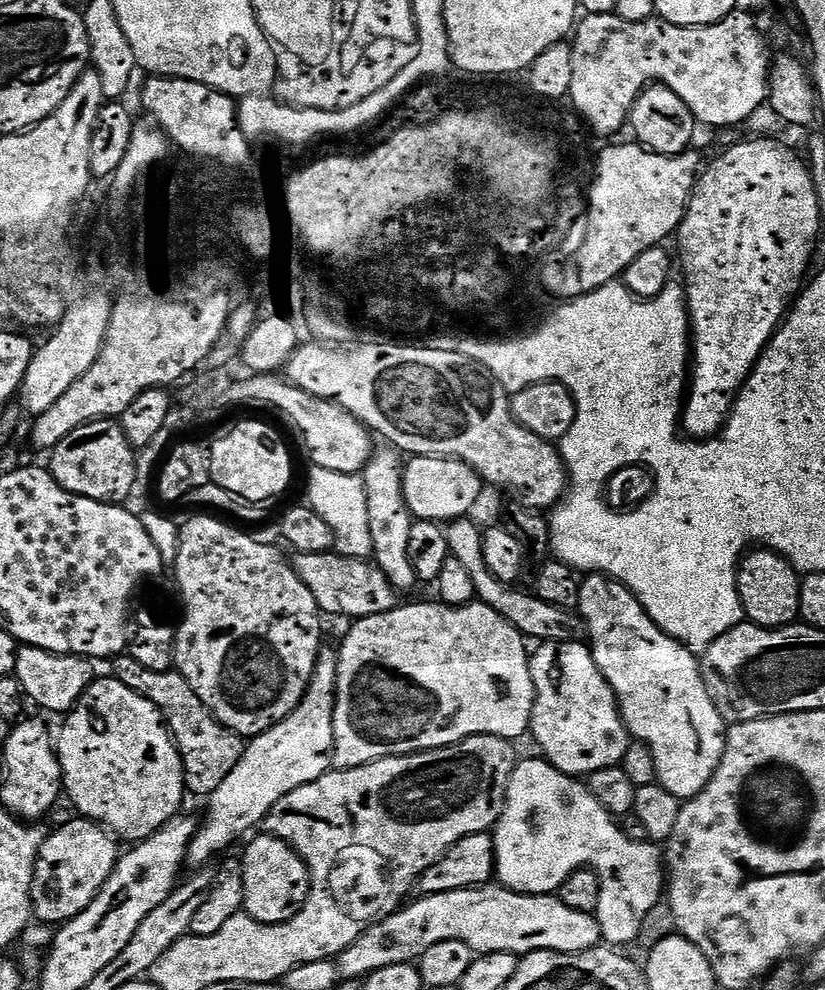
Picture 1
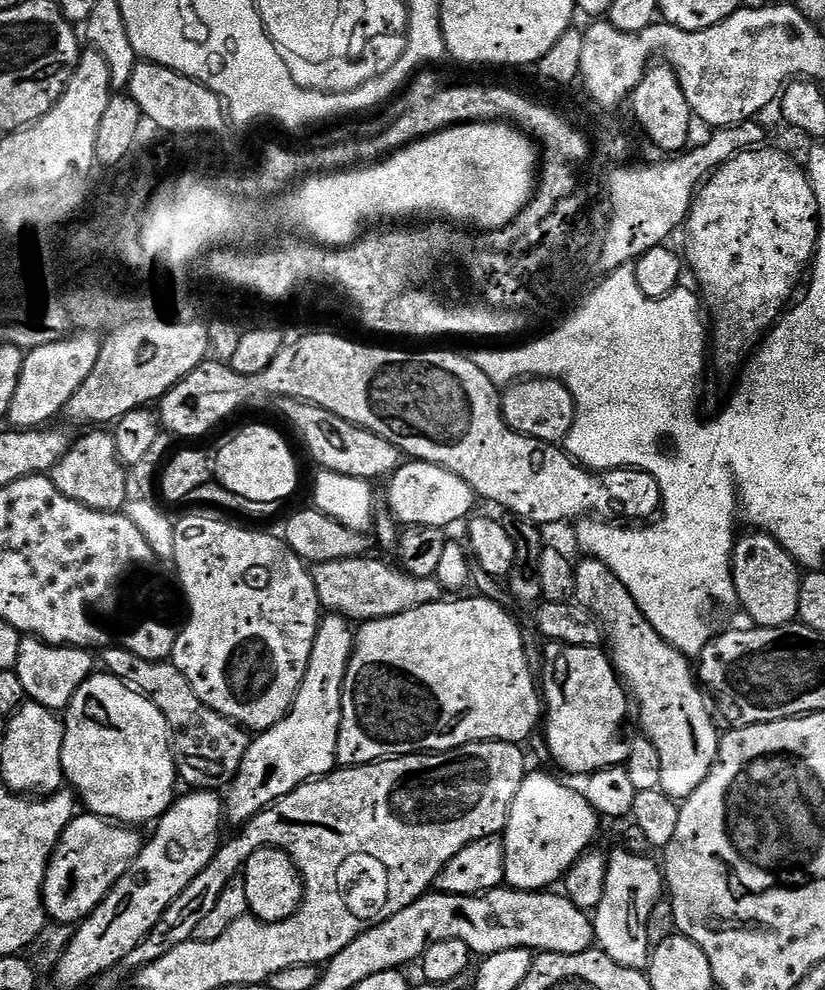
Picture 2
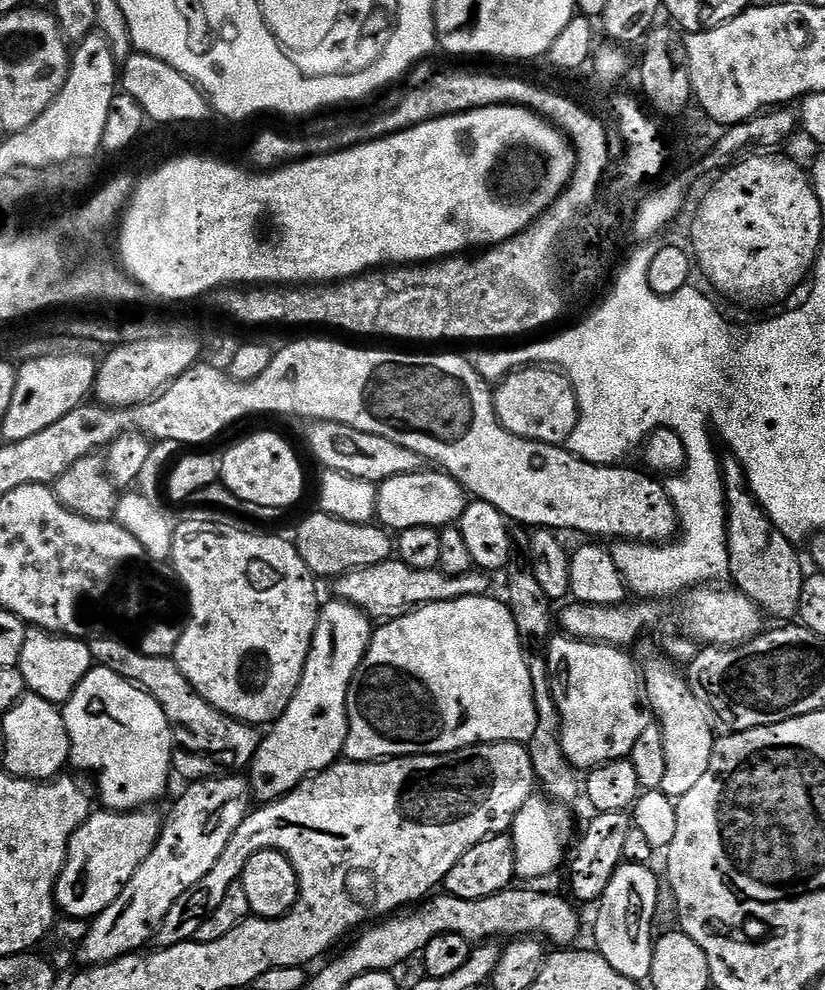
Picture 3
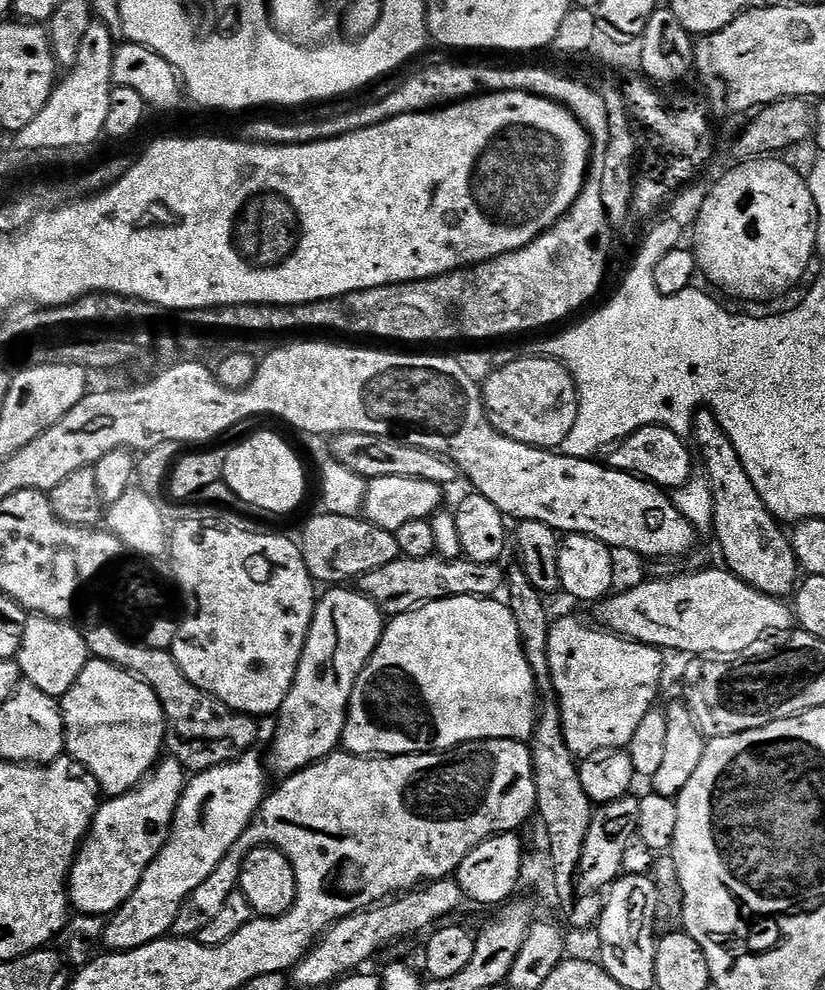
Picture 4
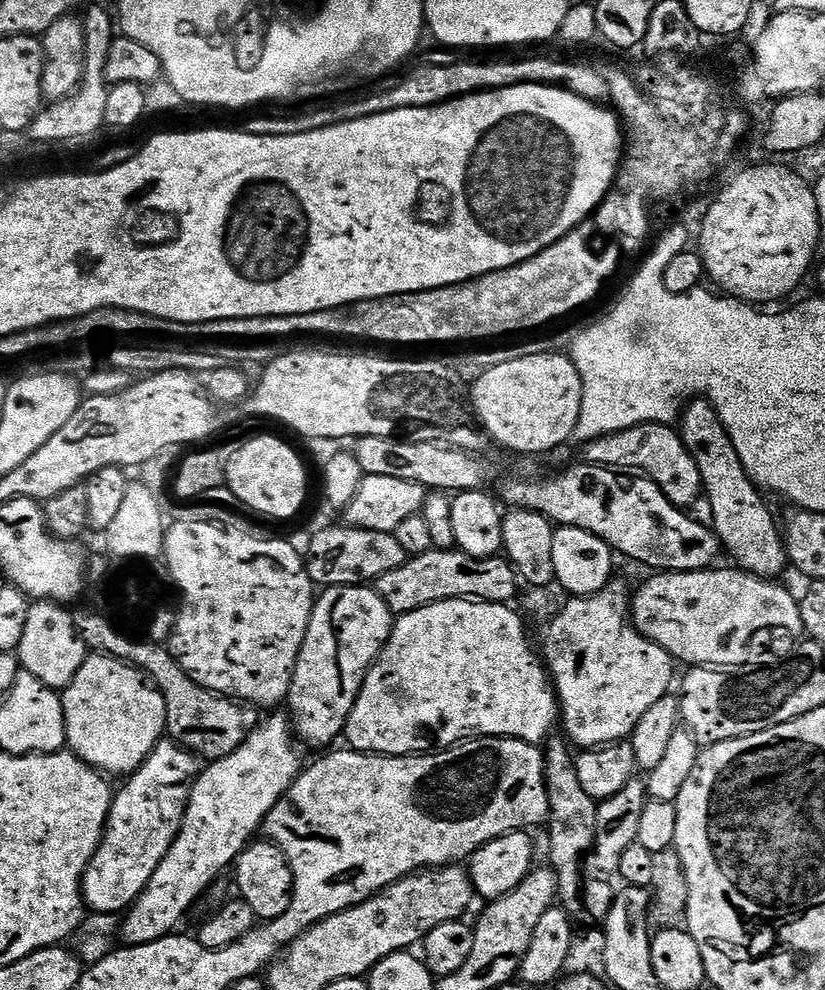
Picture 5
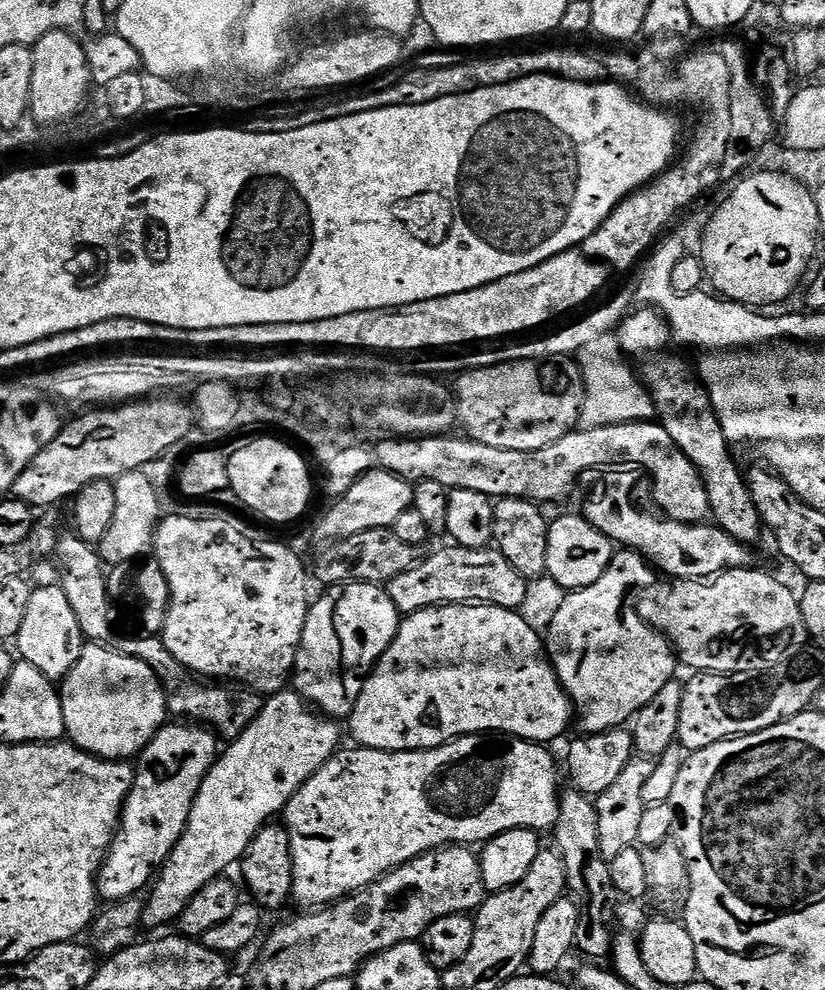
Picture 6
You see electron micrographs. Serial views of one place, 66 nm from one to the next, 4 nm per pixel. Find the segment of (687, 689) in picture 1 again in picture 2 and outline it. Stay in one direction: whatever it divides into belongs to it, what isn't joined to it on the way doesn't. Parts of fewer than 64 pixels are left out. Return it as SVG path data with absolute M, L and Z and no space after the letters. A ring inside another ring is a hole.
M591 558L581 561L575 565L575 603L586 606L600 621L606 644L612 647L612 667L630 689L635 707L636 704L640 707L643 735L654 742L654 750L658 750L658 758L662 758L659 790L682 802L700 785L702 778L710 774L720 749L721 733L716 732L716 724L708 713L709 701L694 675L693 665L692 668L688 665L691 664L689 657L683 656L650 626L630 590L626 590L602 562Z

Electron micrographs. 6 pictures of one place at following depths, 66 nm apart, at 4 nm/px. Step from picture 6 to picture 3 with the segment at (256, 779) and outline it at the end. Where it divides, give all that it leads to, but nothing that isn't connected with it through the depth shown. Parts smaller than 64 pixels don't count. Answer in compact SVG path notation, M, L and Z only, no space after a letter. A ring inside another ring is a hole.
M224 774L219 778L192 782L187 785L188 789L177 798L172 813L167 813L162 834L158 838L154 850L150 850L146 862L142 862L142 866L138 866L138 870L134 870L134 878L130 878L130 882L126 882L122 894L118 894L118 898L114 898L114 902L110 902L110 906L106 906L106 910L102 910L102 914L95 916L89 923L88 933L81 942L78 953L79 959L85 960L83 962L85 965L108 964L120 956L139 953L145 947L143 944L147 940L149 943L155 937L166 914L170 914L170 906L174 906L174 902L178 902L178 898L182 898L182 894L186 890L190 890L195 884L202 882L202 878L206 878L206 874L210 874L214 862L218 862L218 858L226 848L226 842L230 842L230 838L234 838L234 830L238 830L238 826L250 811L250 803L248 804L248 800L250 801L249 781L245 777L243 780L242 777L234 775L236 774Z

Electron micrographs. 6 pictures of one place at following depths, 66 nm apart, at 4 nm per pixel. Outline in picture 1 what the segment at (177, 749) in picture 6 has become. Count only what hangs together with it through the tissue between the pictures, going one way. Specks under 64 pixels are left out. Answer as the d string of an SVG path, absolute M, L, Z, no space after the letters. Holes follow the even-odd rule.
M87 818L75 819L45 835L34 866L31 910L42 924L59 926L82 914L94 902L122 855L121 849L116 849L117 841L99 823Z

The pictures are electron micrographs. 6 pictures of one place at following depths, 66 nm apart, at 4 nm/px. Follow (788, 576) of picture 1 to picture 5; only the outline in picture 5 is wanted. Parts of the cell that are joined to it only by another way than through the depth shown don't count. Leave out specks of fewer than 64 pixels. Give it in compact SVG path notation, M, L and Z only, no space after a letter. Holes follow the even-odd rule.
M696 398L683 409L678 421L680 443L698 466L703 491L708 492L708 508L712 511L710 527L720 539L720 547L733 565L742 572L775 581L789 567L788 551L784 548L781 525L776 525L761 489L753 484L734 450L734 442L726 426L718 418L707 399Z

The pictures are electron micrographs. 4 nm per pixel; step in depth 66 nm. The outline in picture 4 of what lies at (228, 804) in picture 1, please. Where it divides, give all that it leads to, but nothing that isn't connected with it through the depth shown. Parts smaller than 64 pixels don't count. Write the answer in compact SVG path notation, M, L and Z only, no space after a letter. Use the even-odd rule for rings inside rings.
M336 586L331 590L325 591L328 592L319 597L316 613L312 619L312 625L308 631L308 637L306 638L306 646L304 647L304 653L300 659L300 665L296 671L296 680L292 683L292 689L290 694L286 698L286 702L281 706L278 713L278 721L280 720L280 725L276 728L276 741L272 744L272 764L270 760L270 768L276 772L281 772L281 777L287 778L289 776L294 776L296 773L301 772L303 768L310 768L313 764L319 763L320 760L327 759L328 756L331 756L333 752L337 751L341 747L343 738L344 738L344 727L346 726L346 718L348 717L348 703L352 697L352 691L356 685L356 679L358 674L362 674L362 670L366 666L366 662L374 654L374 650L378 646L378 642L382 638L384 633L384 626L386 623L386 617L383 612L381 612L379 606L372 601L371 598L364 595L363 592L359 590L353 590L351 592L351 587L348 586Z

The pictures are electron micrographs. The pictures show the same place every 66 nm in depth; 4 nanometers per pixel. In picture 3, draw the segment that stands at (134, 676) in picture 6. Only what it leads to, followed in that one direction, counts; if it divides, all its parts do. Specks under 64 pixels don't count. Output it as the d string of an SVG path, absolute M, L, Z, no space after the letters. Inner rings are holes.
M94 666L82 678L74 694L63 705L64 721L68 731L68 754L71 767L96 775L96 788L105 809L114 812L130 812L143 809L156 800L168 788L168 775L173 775L172 728L164 713L164 707L145 689L131 684L126 678Z

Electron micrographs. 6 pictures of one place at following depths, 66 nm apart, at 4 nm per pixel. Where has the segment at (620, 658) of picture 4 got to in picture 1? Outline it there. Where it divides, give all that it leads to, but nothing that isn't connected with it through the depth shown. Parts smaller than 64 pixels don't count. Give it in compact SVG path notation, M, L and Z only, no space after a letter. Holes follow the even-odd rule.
M571 640L561 644L541 643L537 652L530 656L532 681L536 691L536 701L532 707L532 727L530 736L536 739L541 748L543 759L560 772L577 778L587 778L603 768L617 767L623 761L630 743L628 727L620 717L616 695L606 682L602 670L592 656L592 649L587 643Z

